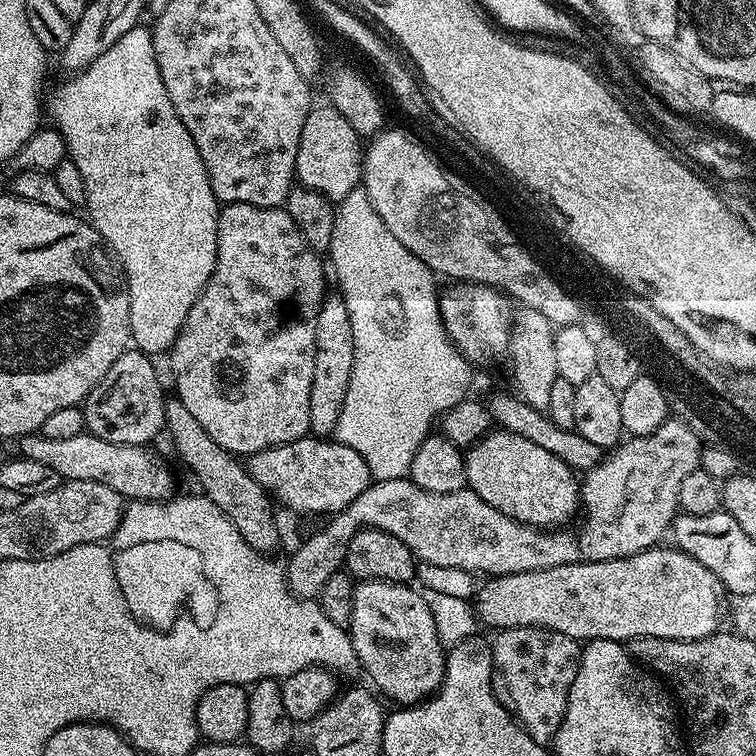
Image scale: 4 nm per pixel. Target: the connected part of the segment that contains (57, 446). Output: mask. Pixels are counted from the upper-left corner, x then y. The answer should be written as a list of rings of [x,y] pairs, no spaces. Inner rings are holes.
[[[87,430],[78,434],[78,438],[46,438],[39,434],[22,436],[18,444],[19,455],[50,466],[50,470],[58,473],[61,481],[102,482],[128,502],[171,500],[177,491],[176,480],[167,462],[158,453],[151,452],[151,447],[143,444],[106,442],[106,438],[98,438]]]

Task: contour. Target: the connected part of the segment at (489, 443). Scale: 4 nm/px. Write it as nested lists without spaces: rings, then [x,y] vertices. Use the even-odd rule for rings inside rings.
[[[503,430],[489,431],[478,443],[467,449],[464,457],[464,469],[468,475],[467,487],[472,489],[482,502],[490,502],[494,510],[506,514],[523,524],[531,524],[541,530],[556,530],[564,524],[572,515],[579,513],[582,508],[580,499],[580,484],[577,473],[567,464],[562,462],[550,450],[542,450],[530,438],[522,438],[513,432]]]

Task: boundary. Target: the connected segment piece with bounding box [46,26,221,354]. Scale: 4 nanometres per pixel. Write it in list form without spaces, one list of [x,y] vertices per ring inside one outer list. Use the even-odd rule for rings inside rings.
[[[137,26],[126,30],[110,50],[98,54],[94,62],[90,62],[88,68],[82,68],[79,72],[69,75],[69,80],[46,100],[46,116],[54,125],[56,131],[62,134],[67,159],[78,166],[82,174],[82,182],[86,182],[86,198],[84,204],[90,221],[101,240],[110,249],[111,255],[118,261],[122,269],[122,275],[128,285],[128,297],[130,298],[130,340],[139,351],[149,354],[156,352],[167,353],[180,333],[180,328],[186,322],[186,314],[190,312],[190,306],[198,298],[198,294],[206,286],[210,274],[216,265],[218,254],[218,218],[220,217],[221,205],[216,199],[214,190],[210,186],[210,178],[206,174],[206,166],[202,162],[202,154],[198,154],[198,146],[194,146],[194,138],[190,138],[190,130],[182,126],[182,118],[174,110],[170,102],[170,94],[166,94],[166,86],[162,82],[162,74],[158,70],[158,62],[154,54],[154,42],[152,41],[152,30],[148,26]]]

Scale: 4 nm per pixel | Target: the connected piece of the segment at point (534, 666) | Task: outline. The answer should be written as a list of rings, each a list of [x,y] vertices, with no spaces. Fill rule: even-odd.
[[[506,628],[495,633],[492,686],[496,697],[534,742],[551,745],[564,721],[570,688],[580,669],[581,641],[549,628]]]

